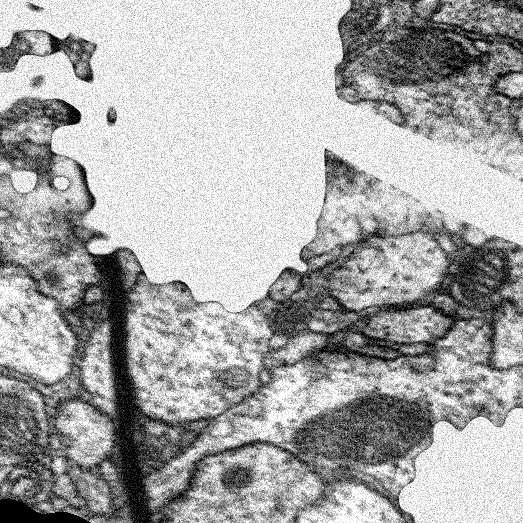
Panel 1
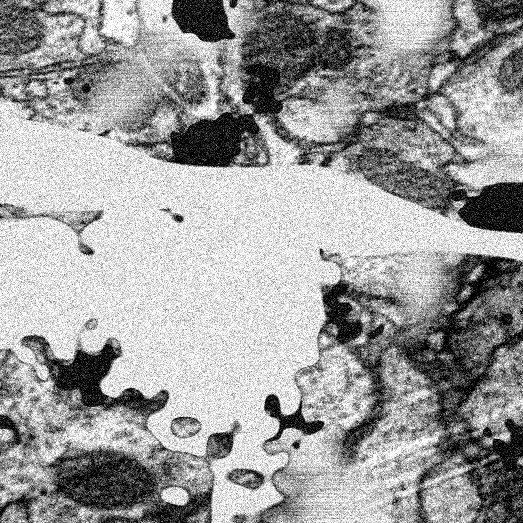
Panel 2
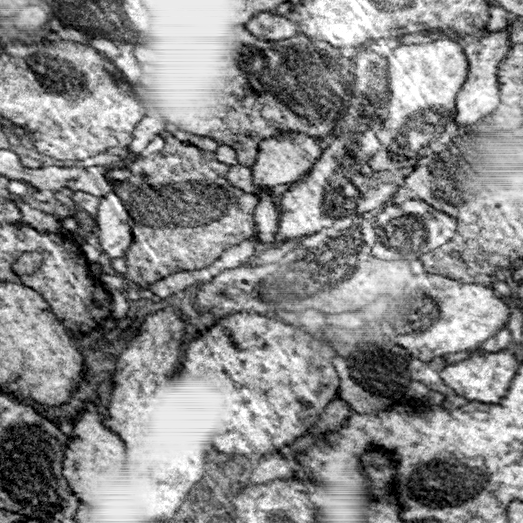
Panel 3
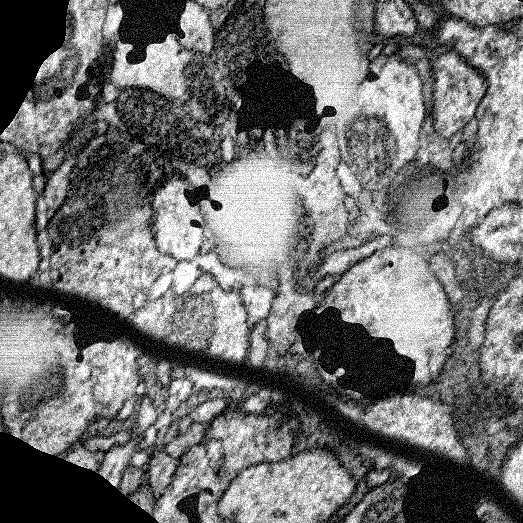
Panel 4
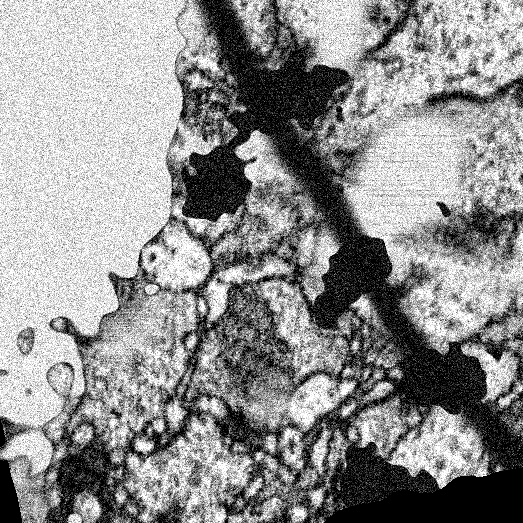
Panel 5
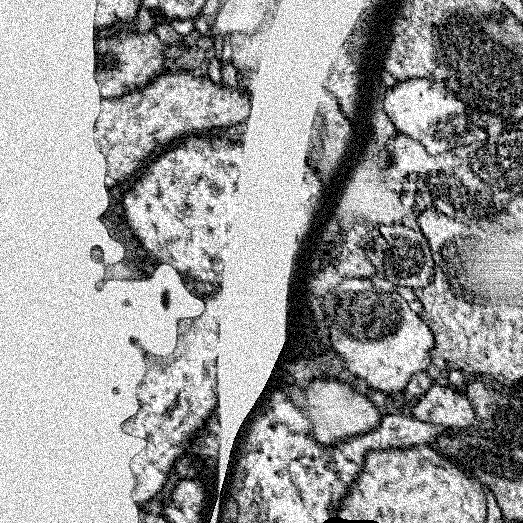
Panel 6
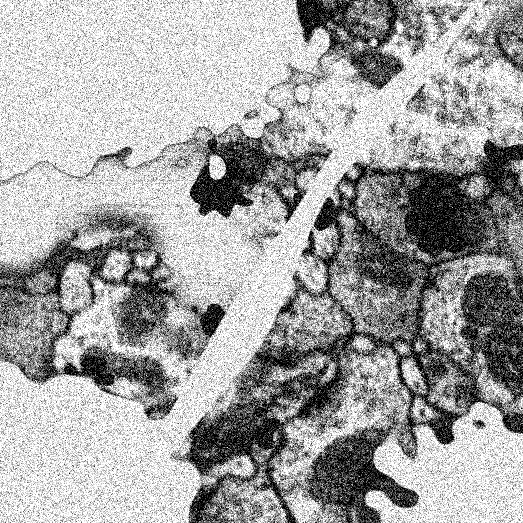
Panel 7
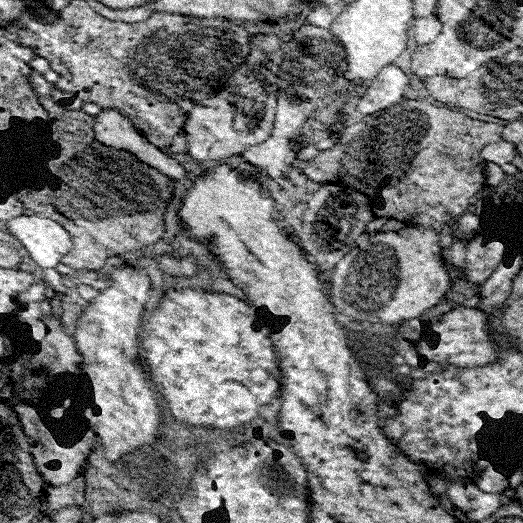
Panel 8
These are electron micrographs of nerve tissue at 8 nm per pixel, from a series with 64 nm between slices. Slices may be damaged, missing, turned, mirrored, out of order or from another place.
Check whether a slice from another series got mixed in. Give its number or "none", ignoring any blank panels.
7

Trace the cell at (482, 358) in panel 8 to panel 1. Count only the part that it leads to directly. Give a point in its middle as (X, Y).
(416, 326)

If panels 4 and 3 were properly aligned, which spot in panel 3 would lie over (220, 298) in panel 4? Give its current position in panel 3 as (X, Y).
(232, 217)

